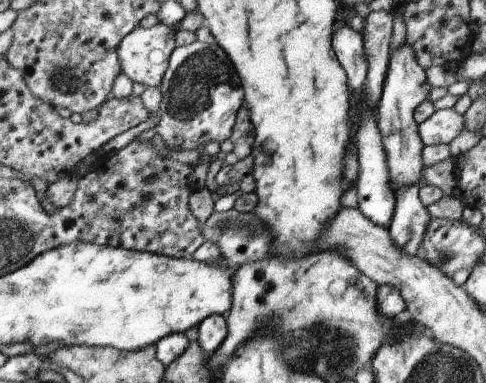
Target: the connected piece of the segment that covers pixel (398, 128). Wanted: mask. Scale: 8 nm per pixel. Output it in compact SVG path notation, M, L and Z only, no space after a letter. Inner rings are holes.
M406 42L398 50L390 52L375 117L376 128L380 132L382 141L382 150L386 157L388 184L390 184L392 192L400 190L402 186L421 183L420 174L423 168L421 152L424 145L418 136L413 112L420 102L424 102L430 89L426 82L425 70L418 66L416 58L412 56L411 47Z

